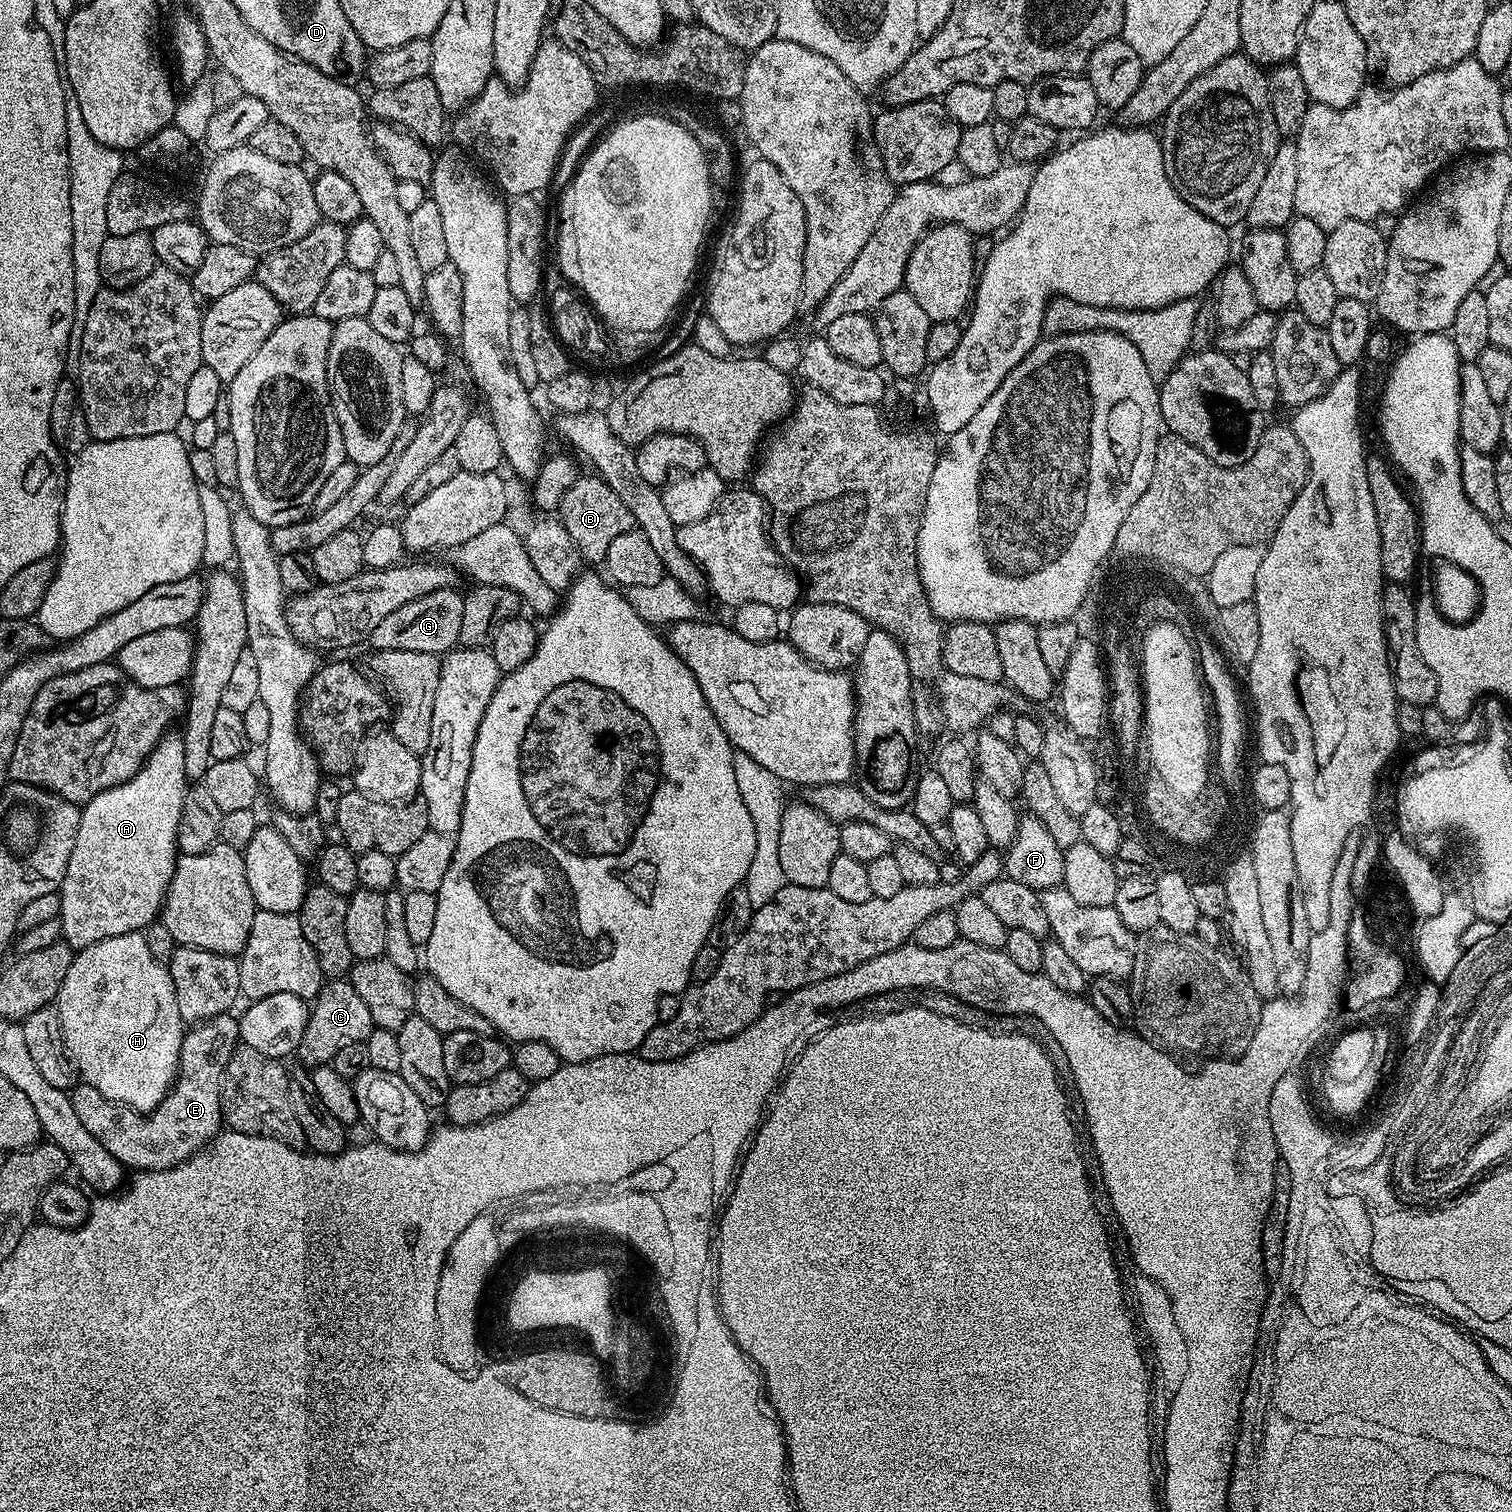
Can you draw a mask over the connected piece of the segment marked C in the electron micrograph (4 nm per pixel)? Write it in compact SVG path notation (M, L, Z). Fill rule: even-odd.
M329 979L311 1005L298 1059L305 1066L327 1064L339 1057L347 1044L352 1044L355 1040L367 1041L373 1027L370 1010L366 1007L366 1002L362 1002L358 990L354 990L354 986L347 979Z

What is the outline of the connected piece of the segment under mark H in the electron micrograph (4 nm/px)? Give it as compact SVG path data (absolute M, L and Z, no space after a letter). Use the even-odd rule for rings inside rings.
M143 931L118 934L79 949L70 962L70 970L66 970L66 978L62 978L54 1007L64 1035L64 1049L83 1083L135 1112L153 1112L164 1101L176 1080L186 1025L178 1014L174 982L167 967L150 954Z

